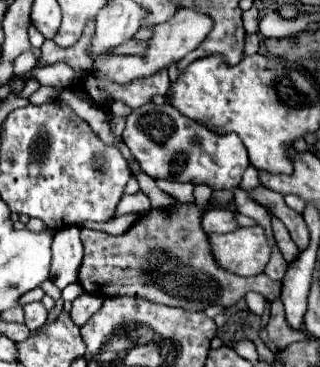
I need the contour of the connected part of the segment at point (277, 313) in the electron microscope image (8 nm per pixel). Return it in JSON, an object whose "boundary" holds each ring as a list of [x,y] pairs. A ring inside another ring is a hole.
{"boundary":[[[281,299],[271,303],[271,315],[269,315],[269,321],[265,325],[265,331],[267,331],[269,341],[273,341],[277,349],[285,349],[289,343],[303,339],[303,335],[299,335],[295,329],[289,327],[285,313],[283,313]]]}

